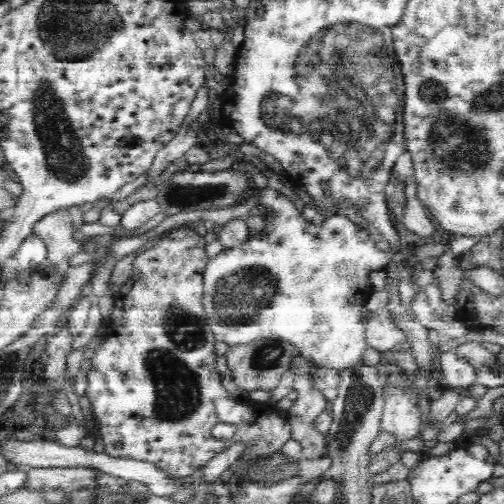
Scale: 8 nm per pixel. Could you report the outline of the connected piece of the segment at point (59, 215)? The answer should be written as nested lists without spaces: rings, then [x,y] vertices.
[[[59,209],[34,223],[32,233],[38,235],[47,248],[47,262],[53,266],[68,264],[68,259],[82,250],[74,240],[72,218],[67,209]]]

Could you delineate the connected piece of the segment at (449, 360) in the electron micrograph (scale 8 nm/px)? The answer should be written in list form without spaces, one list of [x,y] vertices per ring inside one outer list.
[[[456,351],[441,353],[440,364],[448,388],[465,392],[476,383],[474,366]]]

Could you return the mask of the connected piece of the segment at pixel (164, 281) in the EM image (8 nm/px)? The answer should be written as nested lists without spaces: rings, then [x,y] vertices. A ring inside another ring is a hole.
[[[192,224],[180,225],[176,228],[176,232],[166,232],[164,238],[160,238],[160,242],[148,250],[140,251],[134,259],[134,270],[130,274],[130,280],[126,282],[116,293],[114,299],[114,309],[108,317],[104,325],[105,341],[95,350],[94,356],[88,360],[89,365],[85,369],[87,378],[87,390],[85,395],[90,400],[92,412],[89,416],[90,424],[94,430],[95,436],[98,438],[98,449],[112,457],[134,458],[136,460],[144,460],[152,462],[156,467],[166,471],[172,479],[182,479],[191,482],[191,476],[194,471],[202,469],[206,466],[211,458],[214,458],[218,452],[222,452],[225,448],[236,444],[237,442],[246,442],[248,447],[243,454],[234,460],[233,464],[228,468],[232,473],[234,482],[242,483],[242,476],[247,471],[247,464],[252,459],[273,455],[281,450],[287,440],[292,439],[291,429],[284,413],[280,407],[268,403],[260,403],[251,400],[242,400],[230,396],[226,388],[222,385],[220,373],[216,369],[216,340],[213,330],[208,326],[208,318],[203,310],[202,296],[204,295],[203,273],[206,269],[208,261],[211,259],[206,255],[204,247],[206,241],[200,237],[192,228]],[[218,423],[227,423],[234,425],[236,431],[230,439],[218,439],[212,435],[212,428]],[[115,443],[121,443],[121,447],[116,447]]]

